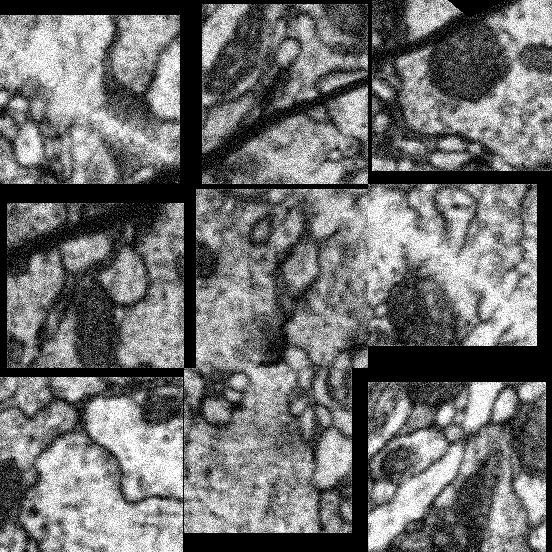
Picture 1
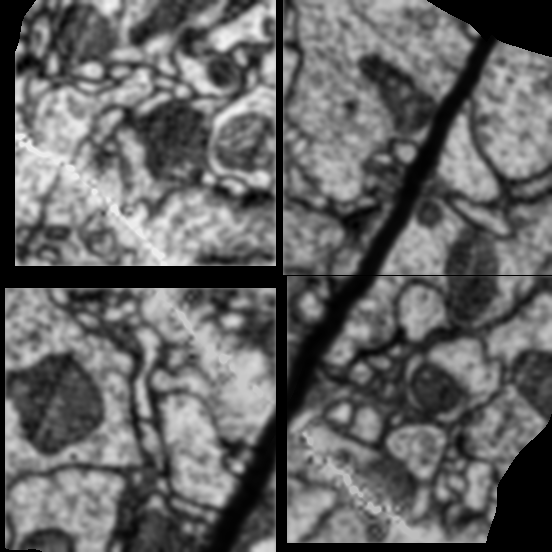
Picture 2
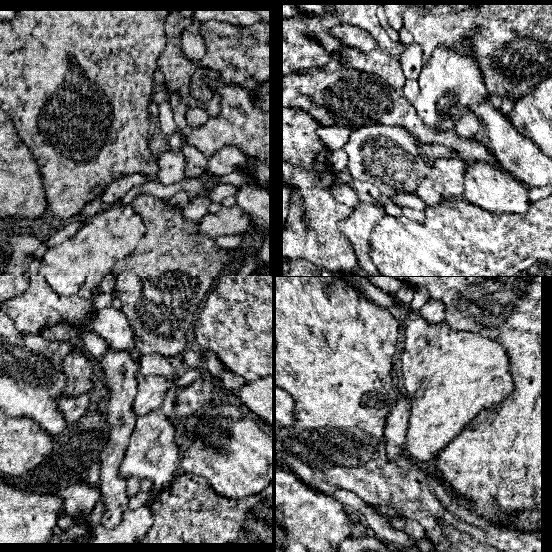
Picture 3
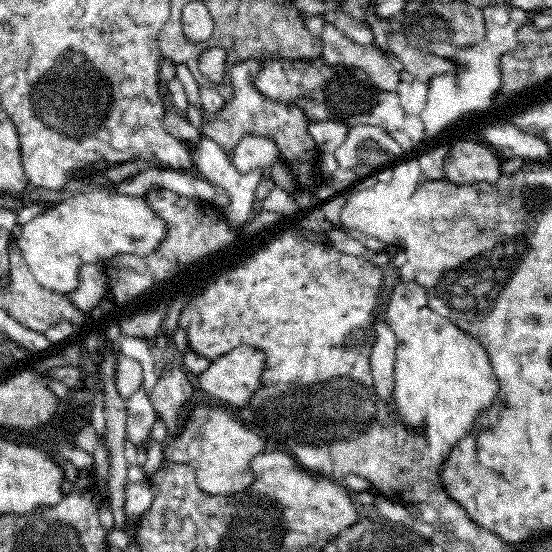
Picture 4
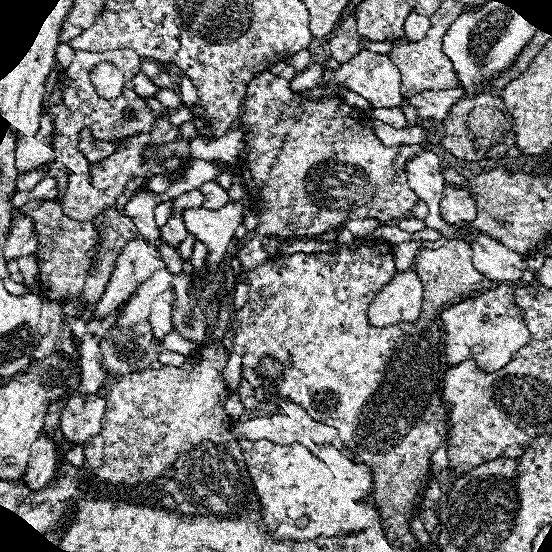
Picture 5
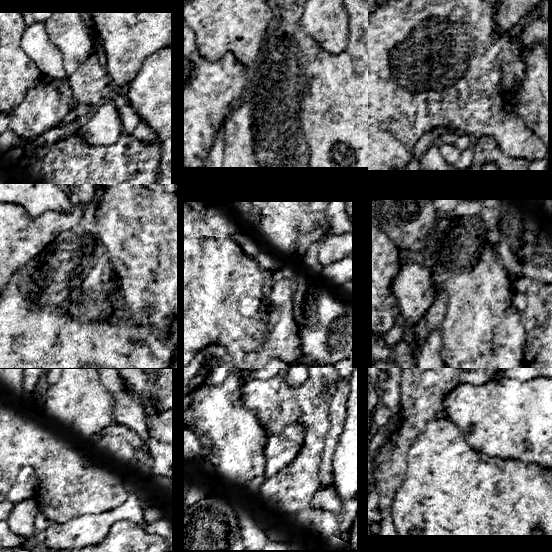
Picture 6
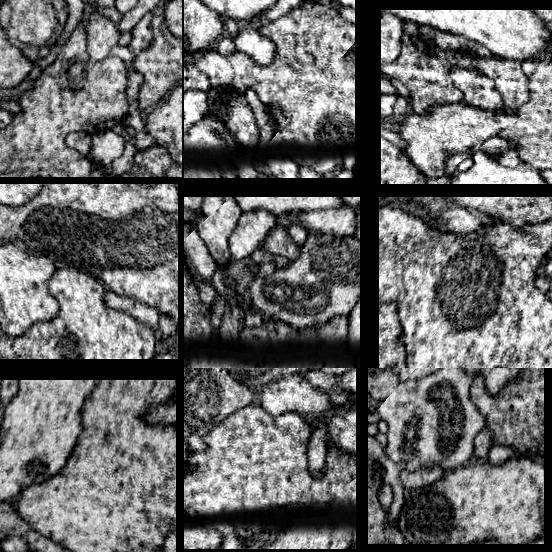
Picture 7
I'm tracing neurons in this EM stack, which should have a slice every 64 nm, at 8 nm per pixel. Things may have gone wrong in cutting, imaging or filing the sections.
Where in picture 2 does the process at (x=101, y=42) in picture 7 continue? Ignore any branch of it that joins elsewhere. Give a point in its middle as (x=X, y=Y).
(x=368, y=426)

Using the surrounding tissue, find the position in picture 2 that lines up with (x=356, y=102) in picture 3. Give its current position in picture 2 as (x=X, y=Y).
(x=176, y=147)

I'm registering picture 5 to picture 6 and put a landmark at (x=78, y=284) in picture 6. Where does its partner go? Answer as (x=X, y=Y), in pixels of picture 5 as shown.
(x=205, y=487)

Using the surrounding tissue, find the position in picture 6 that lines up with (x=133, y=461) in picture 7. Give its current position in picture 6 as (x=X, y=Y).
(x=495, y=518)

